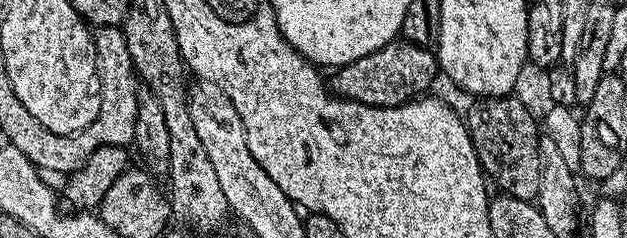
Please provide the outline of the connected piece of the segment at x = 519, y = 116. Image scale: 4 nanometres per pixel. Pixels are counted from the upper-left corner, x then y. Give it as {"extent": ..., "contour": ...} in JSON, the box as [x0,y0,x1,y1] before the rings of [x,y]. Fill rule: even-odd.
{"extent":[465,96,543,199],"contour":[[[515,96],[483,100],[478,104],[471,115],[466,115],[465,121],[486,177],[499,178],[498,189],[513,198],[538,199],[543,162],[539,157],[541,132],[537,118]]]}

